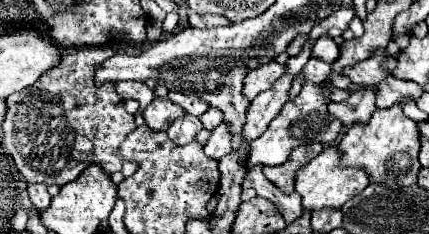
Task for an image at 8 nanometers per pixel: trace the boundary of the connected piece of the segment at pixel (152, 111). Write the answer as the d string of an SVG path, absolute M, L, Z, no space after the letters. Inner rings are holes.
M155 97L143 111L145 123L155 131L165 131L169 125L183 115L183 109L171 103L167 97Z

